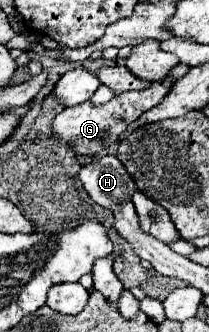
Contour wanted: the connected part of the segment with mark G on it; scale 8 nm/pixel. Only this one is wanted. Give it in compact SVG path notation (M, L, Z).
M165 78L165 82L155 82L149 84L143 90L137 92L125 92L115 96L111 102L95 106L91 102L85 104L77 104L71 108L65 108L55 120L53 120L53 132L55 132L55 140L63 140L67 146L71 146L77 154L93 154L97 150L109 148L115 144L115 140L119 138L119 134L123 134L127 130L127 126L131 122L135 122L143 112L151 110L153 106L161 104L165 94L169 94L169 90L173 88L175 80L173 78Z

